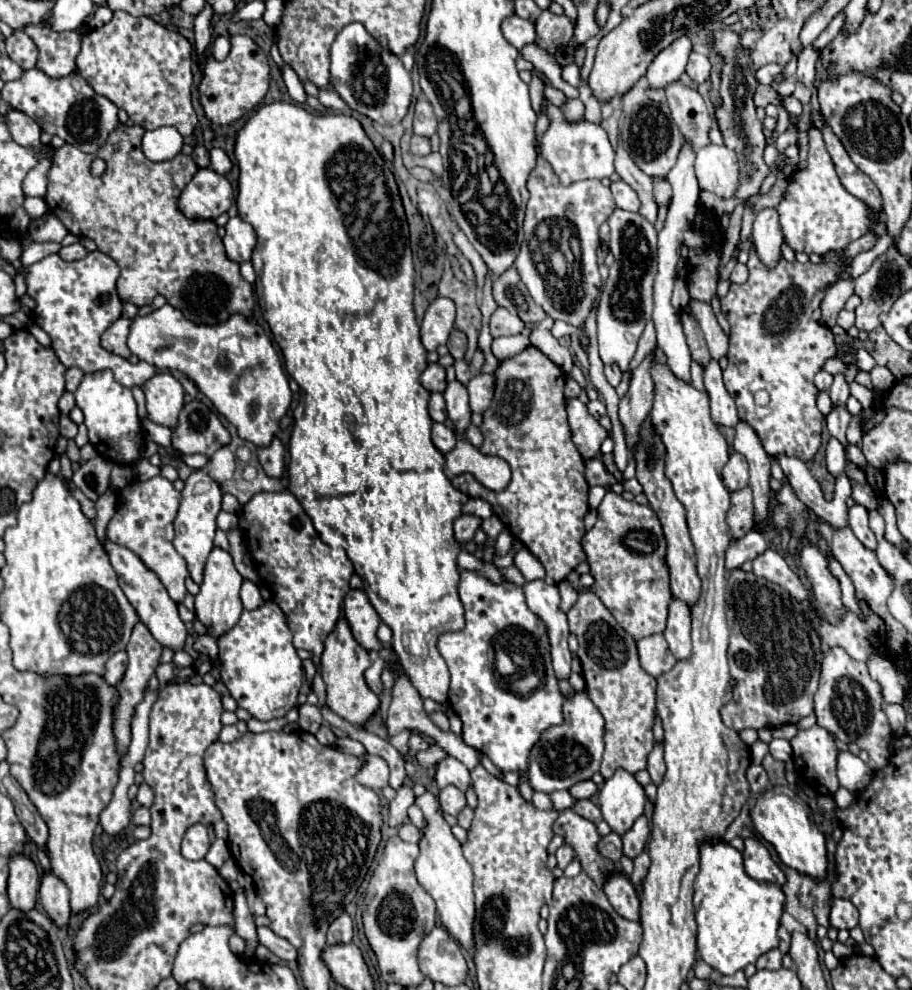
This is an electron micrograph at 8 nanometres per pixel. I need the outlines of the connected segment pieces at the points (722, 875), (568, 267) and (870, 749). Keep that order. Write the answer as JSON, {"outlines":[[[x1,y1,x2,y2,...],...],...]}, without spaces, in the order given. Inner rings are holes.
{"outlines":[[[725,842,701,846,701,872,695,878,695,922,697,952,705,964,719,974,735,974,747,964,779,946,779,920,785,894,773,882,759,882,745,874,743,856]],[[539,158,527,182,529,202,525,212,525,242,517,256,515,268,527,286,531,298,553,318,571,326,581,326,593,306,601,276,597,268,599,226,615,208,611,190,599,180,581,180,571,186,561,186,551,166],[555,248,565,258,565,274,559,276,551,266,549,250]],[[839,646,829,648,821,664,821,682,815,694,817,724,829,730,837,740,845,744,857,742,859,748,869,754,869,764,873,770,881,770,891,756,889,740,893,736,893,730,887,722,881,704,881,686,869,678,865,662,855,662]]]}

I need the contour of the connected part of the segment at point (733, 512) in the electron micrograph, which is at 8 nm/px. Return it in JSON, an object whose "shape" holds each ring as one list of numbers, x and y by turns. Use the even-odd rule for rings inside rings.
{"shape":[[749,486,731,492,731,508,727,512,727,524,731,528,733,538,741,538,753,528,753,496]]}

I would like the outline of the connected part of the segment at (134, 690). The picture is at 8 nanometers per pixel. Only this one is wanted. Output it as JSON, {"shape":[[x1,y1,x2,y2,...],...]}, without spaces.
{"shape":[[137,622,133,626,133,634,131,634,131,640,127,644,127,656,129,656,129,664,127,664,127,670,123,674,123,680,115,686,117,688,117,694,119,694,119,700,113,708,113,734,115,734,115,748,117,748,117,754,119,758,123,758,127,754,127,748,129,748,129,718,133,718,133,710,137,708,137,704,141,702,143,694,145,694,145,688,147,688,147,682,149,678,153,676,157,664,159,664,159,656,163,652,163,646,151,636,149,628,143,624,143,622]]}

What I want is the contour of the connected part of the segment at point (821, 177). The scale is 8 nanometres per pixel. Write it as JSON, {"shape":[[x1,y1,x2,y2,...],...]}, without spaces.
{"shape":[[815,128,809,130,807,166,797,168,789,176,789,186,785,190,785,196,775,206,775,210,779,214,779,226,785,244,789,244,795,252,819,254,819,256,833,252,845,256,849,242,865,236,867,232,875,234,877,238,885,234,885,222,871,218,869,206,865,206,865,202,861,202,859,198,853,198,853,194,849,194,845,186,841,186,833,160,825,150,821,132]]}

